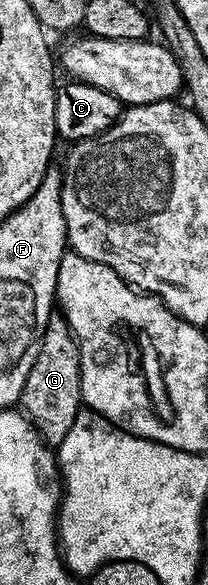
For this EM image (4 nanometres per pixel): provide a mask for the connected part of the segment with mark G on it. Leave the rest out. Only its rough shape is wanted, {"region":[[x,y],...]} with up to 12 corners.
{"region":[[48,319],[18,397],[49,446],[80,412],[80,341]]}

